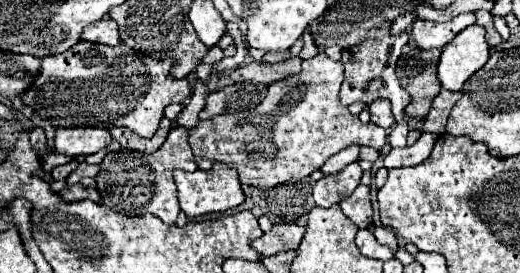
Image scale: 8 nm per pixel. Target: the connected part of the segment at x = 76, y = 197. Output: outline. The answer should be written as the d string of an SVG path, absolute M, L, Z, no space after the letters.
M77 183L77 185L67 185L59 195L61 195L63 201L67 201L67 203L71 203L71 201L81 201L81 199L91 199L91 201L95 201L95 203L101 203L99 191L97 191L95 187L91 187L91 185L85 187L85 185L81 185L81 183Z

